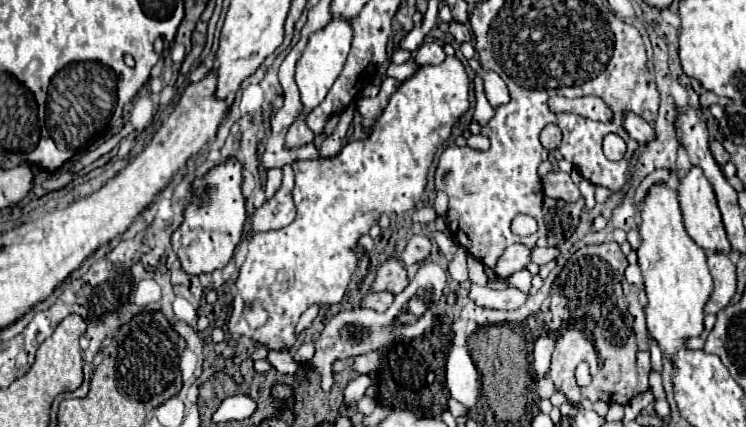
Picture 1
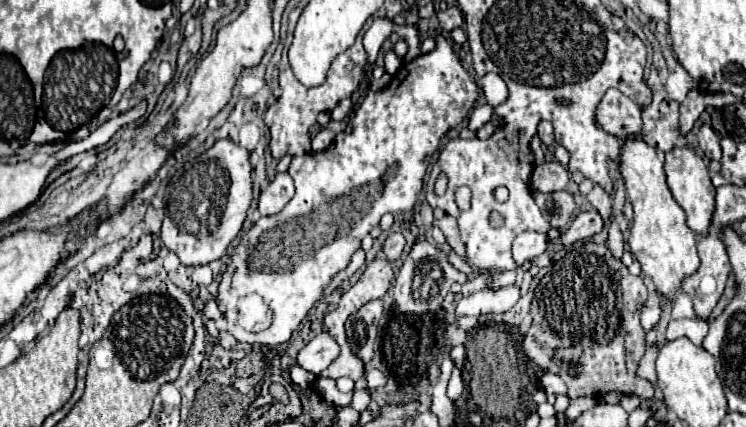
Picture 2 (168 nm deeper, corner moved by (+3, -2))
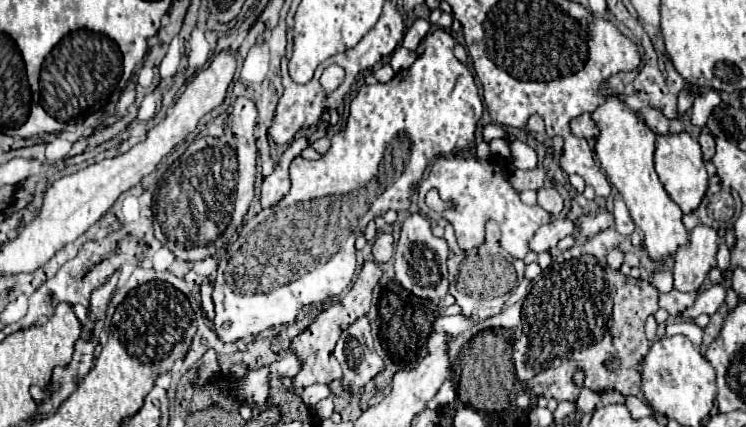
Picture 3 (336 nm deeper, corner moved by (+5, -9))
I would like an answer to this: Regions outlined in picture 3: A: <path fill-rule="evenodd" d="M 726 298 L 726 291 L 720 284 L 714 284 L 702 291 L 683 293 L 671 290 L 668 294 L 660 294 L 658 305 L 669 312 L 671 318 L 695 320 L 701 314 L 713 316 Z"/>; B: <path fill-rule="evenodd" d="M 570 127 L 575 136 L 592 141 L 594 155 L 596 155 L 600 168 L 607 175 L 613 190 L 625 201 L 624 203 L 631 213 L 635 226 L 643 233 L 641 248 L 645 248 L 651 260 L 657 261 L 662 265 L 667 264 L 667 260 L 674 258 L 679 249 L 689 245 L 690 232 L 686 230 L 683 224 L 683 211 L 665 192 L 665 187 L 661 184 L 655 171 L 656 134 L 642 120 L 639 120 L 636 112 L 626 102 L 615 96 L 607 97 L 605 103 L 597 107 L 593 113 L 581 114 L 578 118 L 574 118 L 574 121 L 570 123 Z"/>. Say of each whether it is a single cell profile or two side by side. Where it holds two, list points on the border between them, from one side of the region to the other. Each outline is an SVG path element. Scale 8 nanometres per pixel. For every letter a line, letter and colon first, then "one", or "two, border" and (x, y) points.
A: two, border (702, 291), (690, 305), (677, 317)
B: two, border (592, 113), (592, 119), (598, 127), (598, 134), (591, 140)

